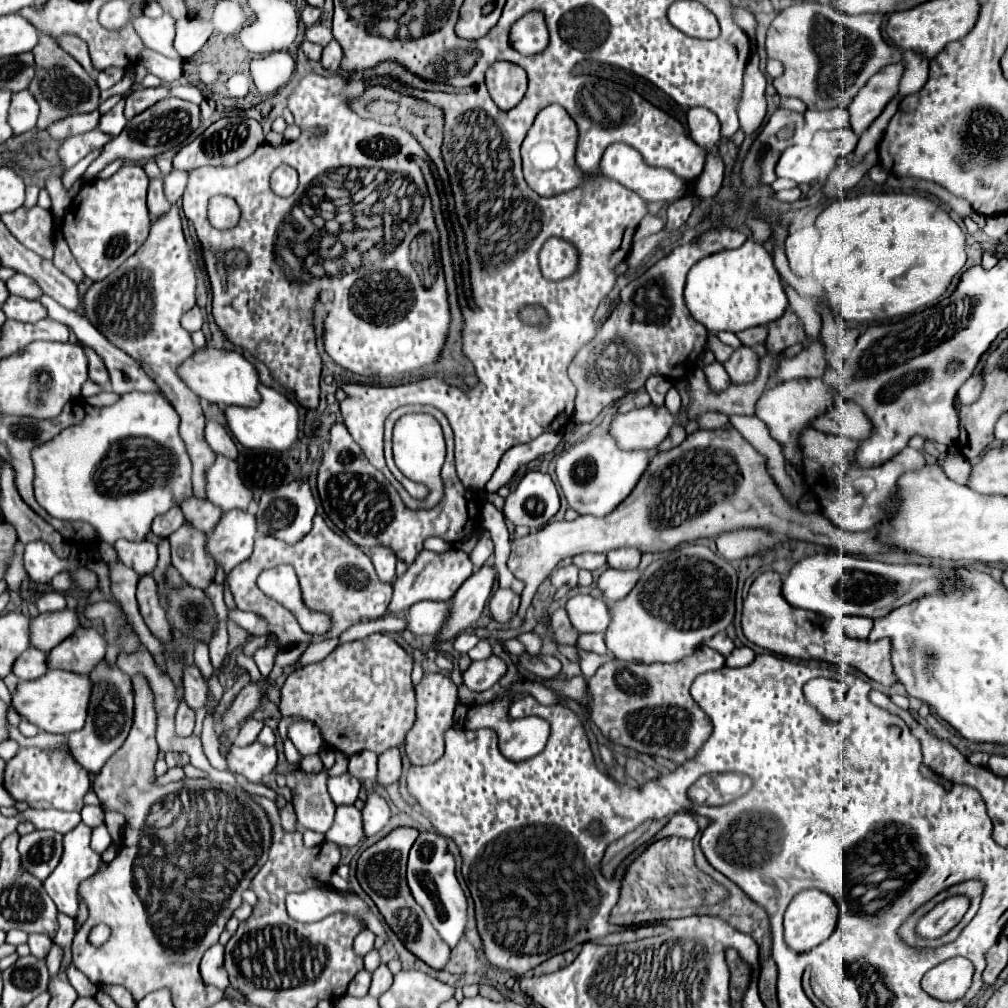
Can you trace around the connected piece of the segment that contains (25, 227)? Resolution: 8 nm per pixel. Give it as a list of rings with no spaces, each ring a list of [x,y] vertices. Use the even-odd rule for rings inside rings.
[[[18,208],[14,212],[4,214],[2,222],[20,244],[24,244],[32,252],[38,252],[38,256],[52,260],[54,240],[48,240],[52,238],[52,222],[46,216],[44,208]]]

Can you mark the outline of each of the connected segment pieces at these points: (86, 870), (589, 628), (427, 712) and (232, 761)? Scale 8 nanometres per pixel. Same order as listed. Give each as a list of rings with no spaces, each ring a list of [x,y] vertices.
[[[78,824],[72,832],[68,832],[64,836],[62,860],[56,866],[56,870],[52,872],[52,876],[46,878],[46,882],[44,882],[44,888],[46,888],[48,896],[54,900],[54,904],[58,906],[58,910],[62,914],[68,914],[70,918],[76,918],[76,914],[78,914],[78,886],[80,886],[80,882],[90,878],[100,864],[100,854],[96,854],[90,848],[90,834],[92,834],[92,828],[88,828],[86,824]]]
[[[576,594],[566,604],[564,610],[568,612],[568,618],[572,626],[584,634],[584,632],[606,632],[610,616],[608,616],[608,604],[602,600],[592,598],[590,594]]]
[[[428,674],[424,676],[416,686],[416,700],[418,700],[418,712],[414,728],[410,730],[410,736],[406,736],[406,754],[416,766],[426,766],[434,760],[438,760],[445,750],[444,733],[453,725],[453,715],[458,704],[458,694],[454,682],[444,674]]]
[[[254,742],[244,748],[230,748],[226,754],[226,764],[230,772],[244,776],[248,782],[262,782],[276,766],[276,748]]]

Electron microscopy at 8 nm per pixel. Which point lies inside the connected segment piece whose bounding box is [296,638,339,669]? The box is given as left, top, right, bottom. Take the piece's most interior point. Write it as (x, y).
(315, 652)

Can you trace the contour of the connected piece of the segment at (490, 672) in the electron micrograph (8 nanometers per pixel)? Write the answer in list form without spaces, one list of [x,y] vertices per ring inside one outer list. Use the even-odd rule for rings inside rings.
[[[490,656],[488,660],[472,662],[462,674],[464,684],[474,692],[484,692],[492,688],[508,670],[508,664],[500,656]]]

